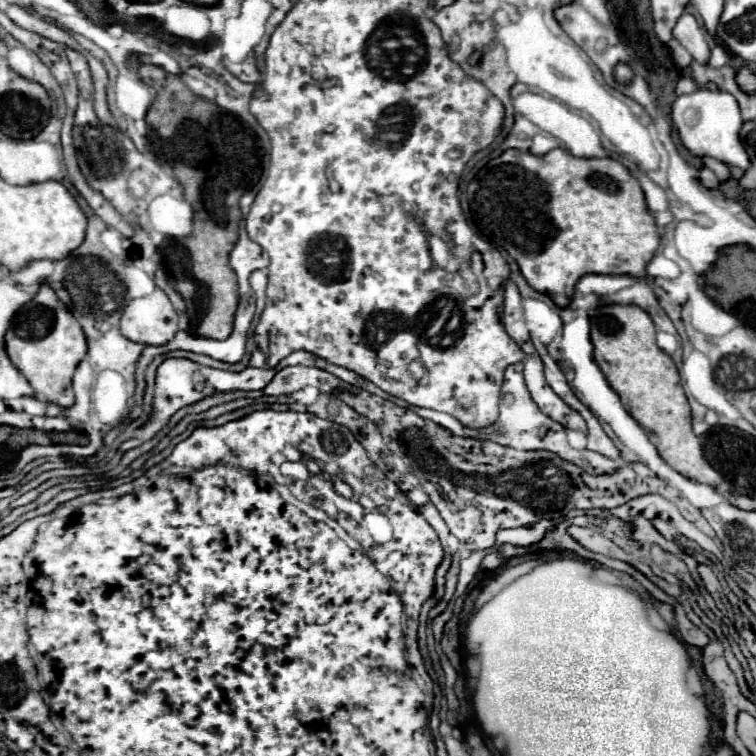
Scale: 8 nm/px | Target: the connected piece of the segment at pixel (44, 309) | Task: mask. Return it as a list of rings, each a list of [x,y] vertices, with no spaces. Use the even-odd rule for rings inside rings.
[[[44,283],[34,299],[16,311],[6,333],[6,353],[16,369],[28,379],[38,399],[56,403],[58,407],[72,407],[72,375],[78,363],[86,357],[88,347],[80,323],[54,295],[50,285]]]

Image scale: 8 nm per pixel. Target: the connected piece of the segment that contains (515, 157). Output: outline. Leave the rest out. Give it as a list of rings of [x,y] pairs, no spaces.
[[[506,149],[482,167],[466,189],[472,223],[482,239],[504,249],[518,265],[526,281],[546,293],[558,307],[566,307],[576,281],[584,273],[630,273],[644,277],[644,267],[660,245],[652,213],[646,209],[644,191],[628,169],[610,157],[578,159],[566,149],[552,149],[538,157],[528,151]]]

